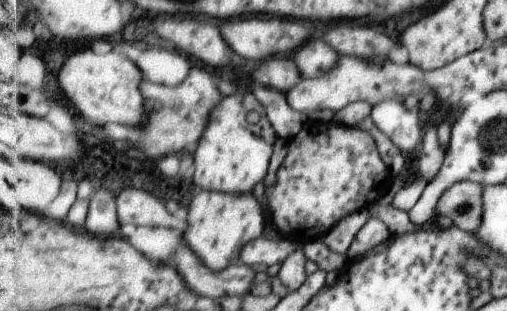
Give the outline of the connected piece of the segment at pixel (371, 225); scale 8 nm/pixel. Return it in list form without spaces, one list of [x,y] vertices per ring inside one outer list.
[[[371,216],[355,235],[347,251],[347,256],[349,258],[363,256],[371,249],[383,244],[388,238],[391,239],[393,236],[387,223],[377,217]]]

